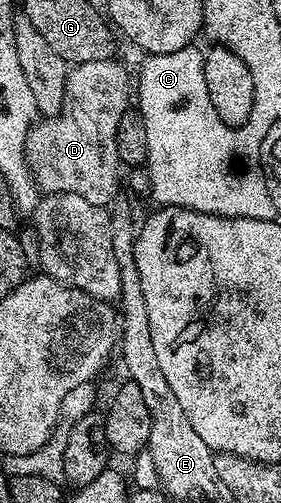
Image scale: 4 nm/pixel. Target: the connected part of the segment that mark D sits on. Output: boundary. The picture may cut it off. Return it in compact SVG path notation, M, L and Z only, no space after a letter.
M110 57L70 66L65 76L63 109L57 115L42 118L29 130L25 161L45 195L78 195L100 207L114 202L117 182L120 184L123 179L115 133L119 117L131 107L129 75L124 65L115 60Z

